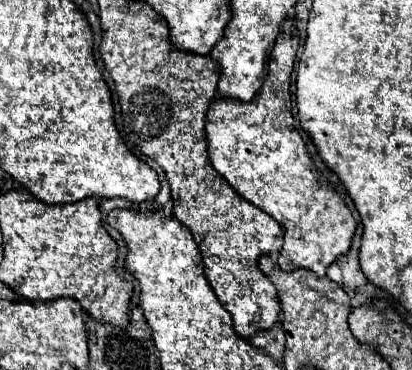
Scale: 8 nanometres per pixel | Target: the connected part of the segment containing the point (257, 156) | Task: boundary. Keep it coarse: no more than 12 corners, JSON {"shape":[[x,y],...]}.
{"shape":[[281,32],[251,102],[215,98],[213,168],[281,224],[279,266],[325,276],[357,222],[291,112]]}

